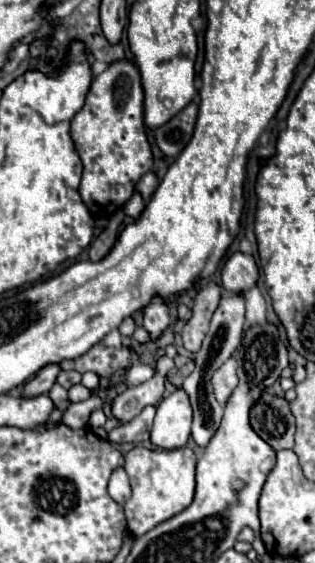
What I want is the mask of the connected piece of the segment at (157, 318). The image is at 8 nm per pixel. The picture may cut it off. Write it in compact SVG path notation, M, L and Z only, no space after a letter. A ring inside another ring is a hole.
M153 295L149 307L147 307L147 325L145 329L149 331L151 339L161 337L161 333L171 325L169 319L169 307L161 295Z

